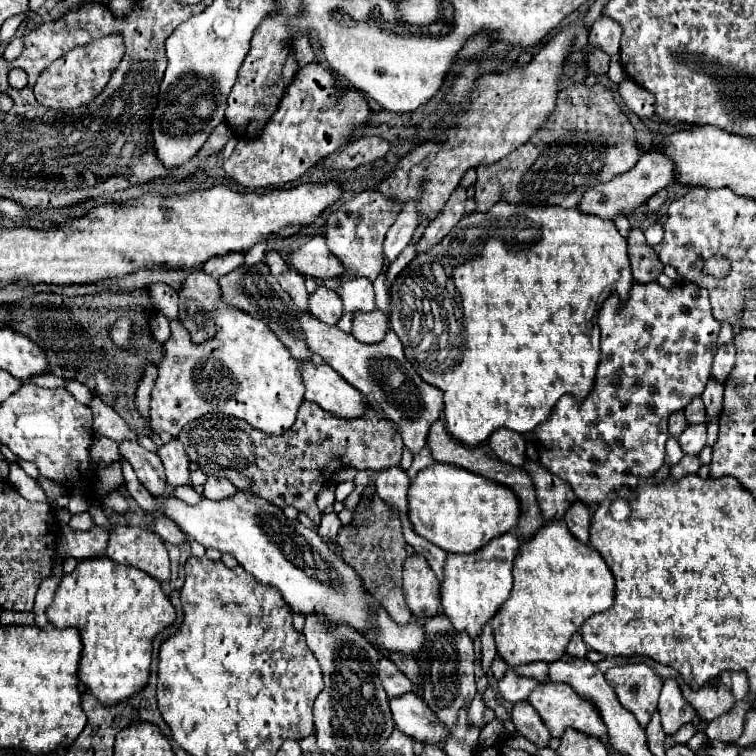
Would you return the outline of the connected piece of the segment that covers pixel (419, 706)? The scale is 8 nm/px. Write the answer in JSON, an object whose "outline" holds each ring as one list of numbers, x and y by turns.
{"outline":[[415,692,401,694,399,698,391,698,389,706,393,712,395,728,411,738,419,738,423,742,435,744,443,740,443,734,447,734,447,730,443,730,443,726,435,722,431,710]]}

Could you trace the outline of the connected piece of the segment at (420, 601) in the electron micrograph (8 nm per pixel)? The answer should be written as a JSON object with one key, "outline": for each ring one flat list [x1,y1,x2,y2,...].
{"outline":[[421,554,407,556,403,564,403,594,409,610,419,620,439,612,439,580]]}

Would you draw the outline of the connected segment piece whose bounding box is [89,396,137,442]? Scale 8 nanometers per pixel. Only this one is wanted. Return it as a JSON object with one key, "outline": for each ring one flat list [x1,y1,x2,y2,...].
{"outline":[[93,396,89,402,91,414,93,414,93,430,95,434,107,436,115,442,123,442,123,440,137,440,135,432,129,430,127,422,111,408,107,406,99,396]]}

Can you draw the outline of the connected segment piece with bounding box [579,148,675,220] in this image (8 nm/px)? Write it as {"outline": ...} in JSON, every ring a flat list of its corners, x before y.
{"outline":[[651,148,639,158,639,162,631,170,627,170,623,174,617,174,613,180,605,182,605,184,599,184,599,186,593,186,591,190,587,190,583,200,581,200,581,204,579,204,579,210,587,212,587,214,599,214,601,218,613,220,617,214,627,214,627,212,635,210,637,206,641,206,657,190,667,188,673,180,675,180,673,160,665,152,661,152,657,148]]}

